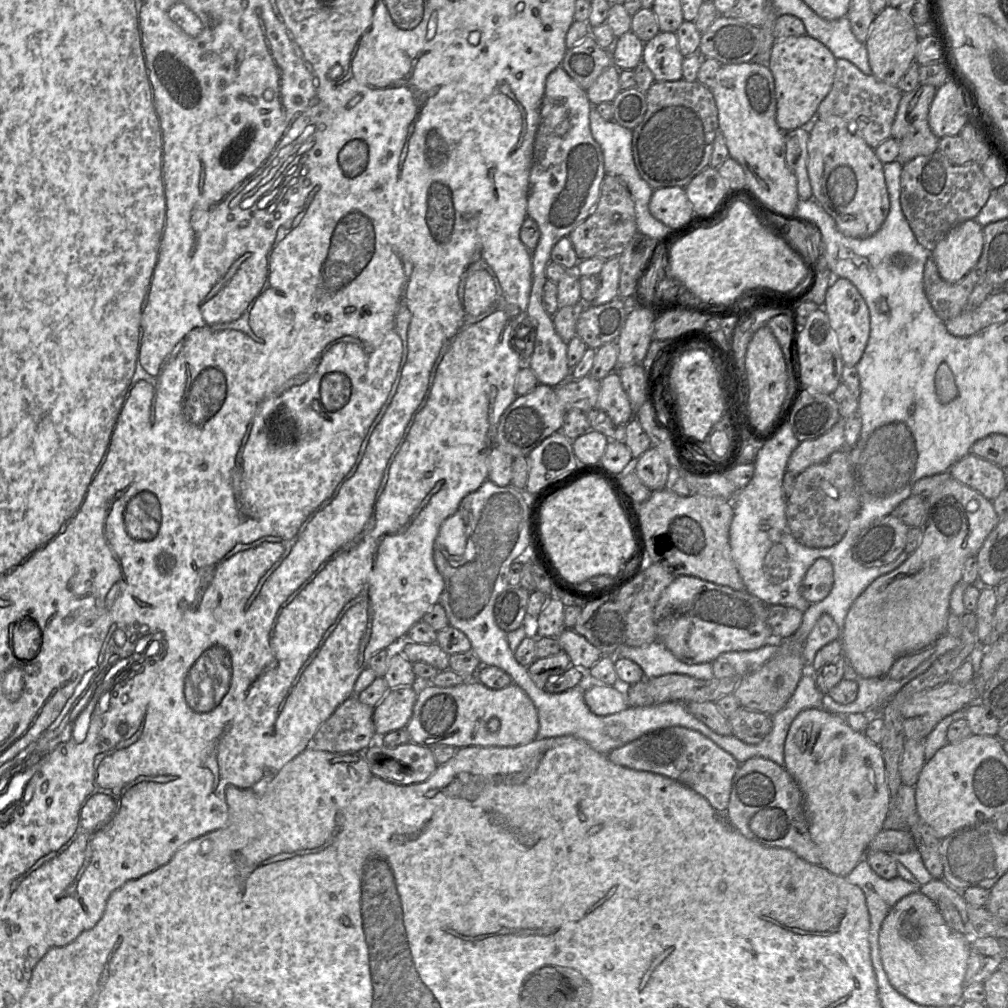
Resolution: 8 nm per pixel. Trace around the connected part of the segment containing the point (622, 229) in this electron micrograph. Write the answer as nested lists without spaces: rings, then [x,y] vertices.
[[[605,174],[599,200],[591,214],[568,236],[579,260],[619,257],[638,231],[634,201],[625,184],[617,177]]]

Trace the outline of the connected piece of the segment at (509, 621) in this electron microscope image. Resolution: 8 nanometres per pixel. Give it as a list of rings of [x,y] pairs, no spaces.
[[[510,586],[496,599],[494,617],[496,624],[509,633],[525,623],[530,593],[519,586]]]

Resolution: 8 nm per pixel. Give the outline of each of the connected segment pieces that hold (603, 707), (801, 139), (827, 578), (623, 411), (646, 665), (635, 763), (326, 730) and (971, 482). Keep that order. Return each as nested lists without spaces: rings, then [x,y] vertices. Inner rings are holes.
[[[594,684],[586,689],[584,700],[592,713],[598,716],[612,715],[629,708],[623,686]]]
[[[802,126],[785,134],[786,163],[797,177],[799,198],[813,199],[808,176],[809,126]]]
[[[818,558],[808,569],[800,593],[811,604],[820,602],[831,592],[833,582],[832,563],[826,558]]]
[[[618,369],[600,381],[596,409],[602,410],[615,423],[621,425],[627,425],[634,418],[634,412],[622,387]]]
[[[660,641],[641,647],[622,644],[616,650],[616,657],[623,657],[638,664],[647,679],[668,674],[681,674],[701,680],[714,678],[712,663],[686,664],[679,660]]]
[[[670,727],[642,735],[607,754],[614,764],[675,780],[703,796],[718,811],[726,811],[733,778],[740,764],[722,748],[701,733]]]
[[[353,695],[338,706],[334,713],[320,725],[311,746],[331,753],[363,753],[376,741],[373,712],[373,707],[360,702],[357,696]]]
[[[972,452],[957,461],[948,472],[991,501],[1007,488],[1005,469]]]

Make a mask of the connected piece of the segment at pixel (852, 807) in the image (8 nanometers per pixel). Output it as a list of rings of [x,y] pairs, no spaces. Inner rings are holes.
[[[823,708],[803,710],[792,722],[784,747],[784,768],[803,794],[809,833],[820,850],[820,864],[838,876],[847,876],[865,857],[870,842],[883,829],[891,808],[886,767],[879,745],[853,730],[842,715]]]

